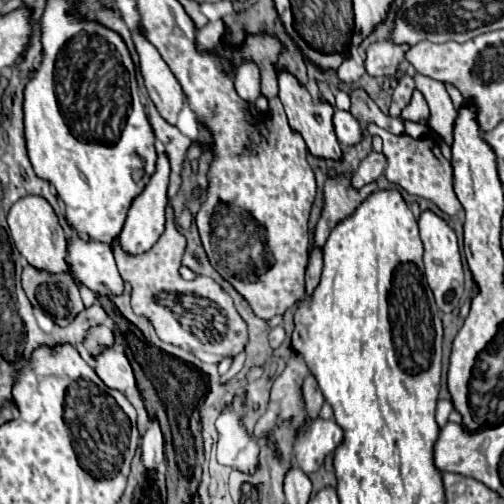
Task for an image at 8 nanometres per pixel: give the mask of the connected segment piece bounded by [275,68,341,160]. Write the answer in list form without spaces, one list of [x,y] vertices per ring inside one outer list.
[[[277,70],[277,84],[279,84],[279,100],[281,104],[285,106],[285,112],[287,112],[287,118],[289,118],[289,126],[299,132],[309,148],[311,154],[315,156],[321,156],[321,158],[333,158],[333,160],[339,160],[341,158],[341,146],[335,138],[335,130],[331,130],[331,114],[333,114],[333,106],[327,104],[325,100],[319,100],[315,102],[313,96],[309,94],[309,90],[299,84],[299,80],[287,72],[287,70]]]

